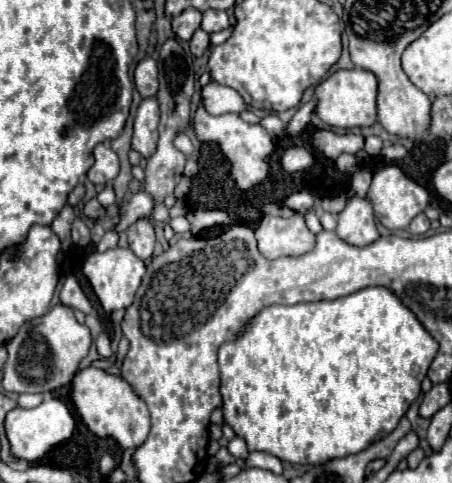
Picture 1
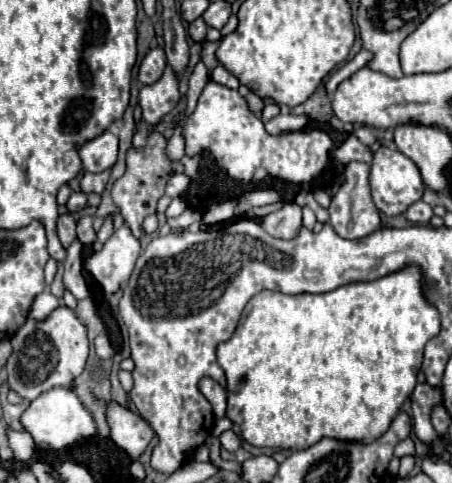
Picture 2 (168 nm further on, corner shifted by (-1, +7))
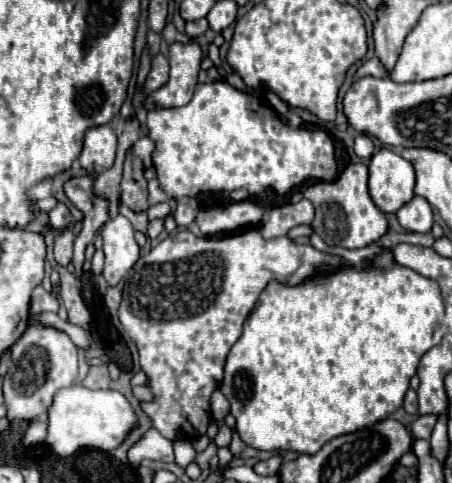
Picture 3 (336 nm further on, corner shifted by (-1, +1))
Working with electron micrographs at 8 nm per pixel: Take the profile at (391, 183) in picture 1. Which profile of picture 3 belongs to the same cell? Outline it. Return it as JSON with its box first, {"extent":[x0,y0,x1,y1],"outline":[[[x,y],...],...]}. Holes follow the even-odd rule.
{"extent":[369,147,415,213],"outline":[[[383,147],[371,157],[369,163],[369,195],[383,213],[399,211],[413,199],[415,171],[395,151]]]}

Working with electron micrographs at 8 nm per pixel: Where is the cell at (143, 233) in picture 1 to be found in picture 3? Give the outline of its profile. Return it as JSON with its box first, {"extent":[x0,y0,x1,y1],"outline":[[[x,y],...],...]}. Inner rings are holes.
{"extent":[121,153,147,211],"outline":[[[127,153],[125,167],[123,167],[123,181],[121,181],[121,205],[127,205],[135,211],[147,211],[147,179],[143,177],[141,159]]]}

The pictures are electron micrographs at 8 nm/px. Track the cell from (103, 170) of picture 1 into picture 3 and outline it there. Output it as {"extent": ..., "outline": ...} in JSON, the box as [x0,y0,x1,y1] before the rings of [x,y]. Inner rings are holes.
{"extent":[79,125,117,171],"outline":[[[97,125],[87,129],[83,151],[79,155],[79,163],[87,171],[103,171],[109,169],[115,161],[117,137],[109,125]]]}

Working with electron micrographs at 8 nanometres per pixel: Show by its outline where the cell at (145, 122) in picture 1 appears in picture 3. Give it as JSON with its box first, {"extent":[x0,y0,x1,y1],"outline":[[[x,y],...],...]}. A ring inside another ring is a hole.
{"extent":[145,43,203,107],"outline":[[[173,43],[169,49],[171,73],[165,87],[147,95],[145,107],[181,107],[189,103],[197,85],[203,51],[199,43]]]}

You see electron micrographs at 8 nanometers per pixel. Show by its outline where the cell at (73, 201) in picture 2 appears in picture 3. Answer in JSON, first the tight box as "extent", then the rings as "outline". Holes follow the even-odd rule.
{"extent":[47,203,71,231],"outline":[[[57,203],[49,213],[47,213],[47,225],[53,229],[53,231],[61,231],[61,229],[67,229],[71,225],[71,213],[69,209],[63,205],[63,203]]]}

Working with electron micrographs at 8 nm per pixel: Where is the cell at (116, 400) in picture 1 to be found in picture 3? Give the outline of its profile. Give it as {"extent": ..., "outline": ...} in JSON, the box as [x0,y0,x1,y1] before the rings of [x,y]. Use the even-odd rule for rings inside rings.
{"extent":[129,429,175,465],"outline":[[[149,429],[145,433],[145,437],[129,449],[129,461],[131,465],[139,465],[141,459],[155,459],[155,461],[163,461],[163,463],[173,463],[175,455],[173,455],[173,441],[165,439],[159,431]]]}

